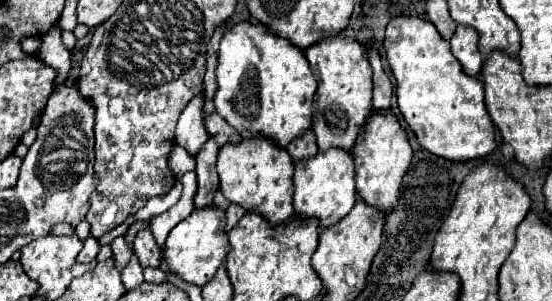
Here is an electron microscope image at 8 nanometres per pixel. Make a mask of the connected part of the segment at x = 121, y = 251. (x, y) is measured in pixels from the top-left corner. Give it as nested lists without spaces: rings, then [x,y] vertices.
[[[116,237],[116,239],[110,243],[110,247],[112,247],[112,251],[114,251],[114,259],[116,259],[118,269],[122,271],[124,267],[126,267],[128,261],[130,261],[132,251],[128,249],[128,245],[124,243],[124,239],[122,239],[122,237]]]

